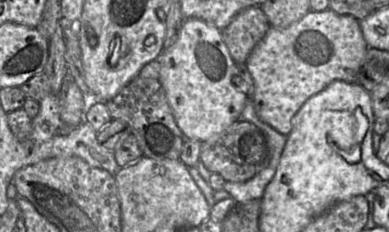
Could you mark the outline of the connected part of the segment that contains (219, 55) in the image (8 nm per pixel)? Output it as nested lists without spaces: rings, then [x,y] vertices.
[[[196,18],[185,19],[177,40],[169,48],[163,49],[162,53],[160,54],[157,60],[160,63],[159,81],[165,91],[168,103],[171,107],[171,110],[175,118],[175,122],[177,123],[179,129],[184,134],[185,138],[195,139],[200,142],[207,141],[211,137],[216,136],[225,131],[234,121],[240,118],[240,115],[247,102],[247,96],[243,92],[238,90],[238,88],[233,84],[232,78],[234,75],[235,62],[232,59],[229,50],[223,40],[222,31],[218,29],[216,26]]]

